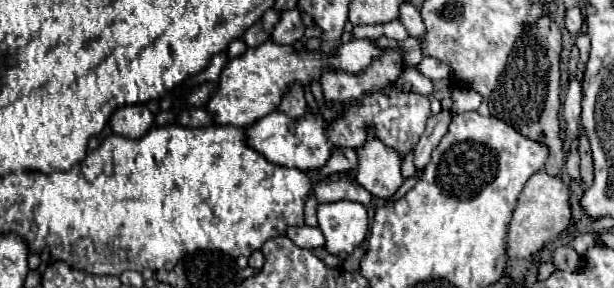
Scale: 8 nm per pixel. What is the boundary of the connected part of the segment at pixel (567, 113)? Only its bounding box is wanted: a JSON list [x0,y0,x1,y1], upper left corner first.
[563,44,581,140]

